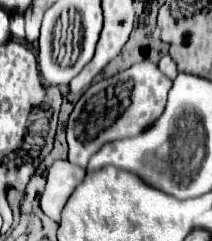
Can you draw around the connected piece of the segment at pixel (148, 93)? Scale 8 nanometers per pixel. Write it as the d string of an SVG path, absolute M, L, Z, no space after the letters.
M142 61L114 77L90 85L90 89L80 97L68 119L66 127L68 147L70 147L68 161L86 169L90 157L102 145L124 137L134 137L146 127L150 127L164 111L166 95L172 89L173 81L174 79L162 75L156 63Z

